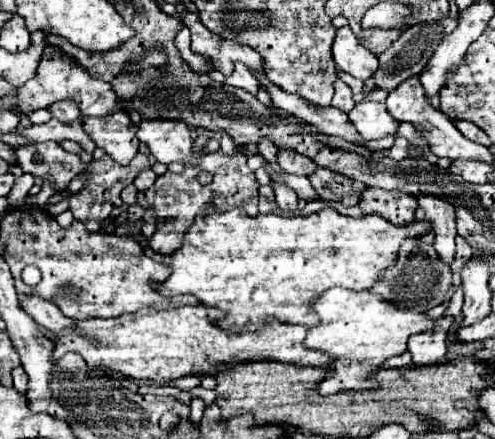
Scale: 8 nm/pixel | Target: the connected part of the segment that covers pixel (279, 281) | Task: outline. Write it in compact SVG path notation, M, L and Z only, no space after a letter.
M235 207L227 213L199 217L193 223L191 231L185 235L183 247L173 253L173 275L155 289L167 297L191 293L203 305L225 311L227 317L219 325L227 331L257 331L263 327L267 317L277 317L291 325L313 327L319 323L319 317L311 309L311 303L321 293L335 285L355 291L371 289L383 271L395 265L401 243L409 237L421 237L427 233L431 233L431 223L427 221L411 221L397 227L377 213L355 219L343 217L337 211L325 207L323 211L309 217L283 217L277 213L249 217L241 207Z

